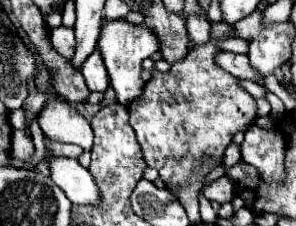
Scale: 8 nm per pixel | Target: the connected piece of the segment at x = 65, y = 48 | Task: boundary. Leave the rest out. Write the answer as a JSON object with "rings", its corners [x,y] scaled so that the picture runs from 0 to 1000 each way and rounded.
{"rings":[[[199,115],[199,124],[179,124],[172,133],[172,195],[179,212],[226,265],[247,257],[247,230],[253,230],[253,150],[247,150],[247,124],[226,124],[226,115]]]}

